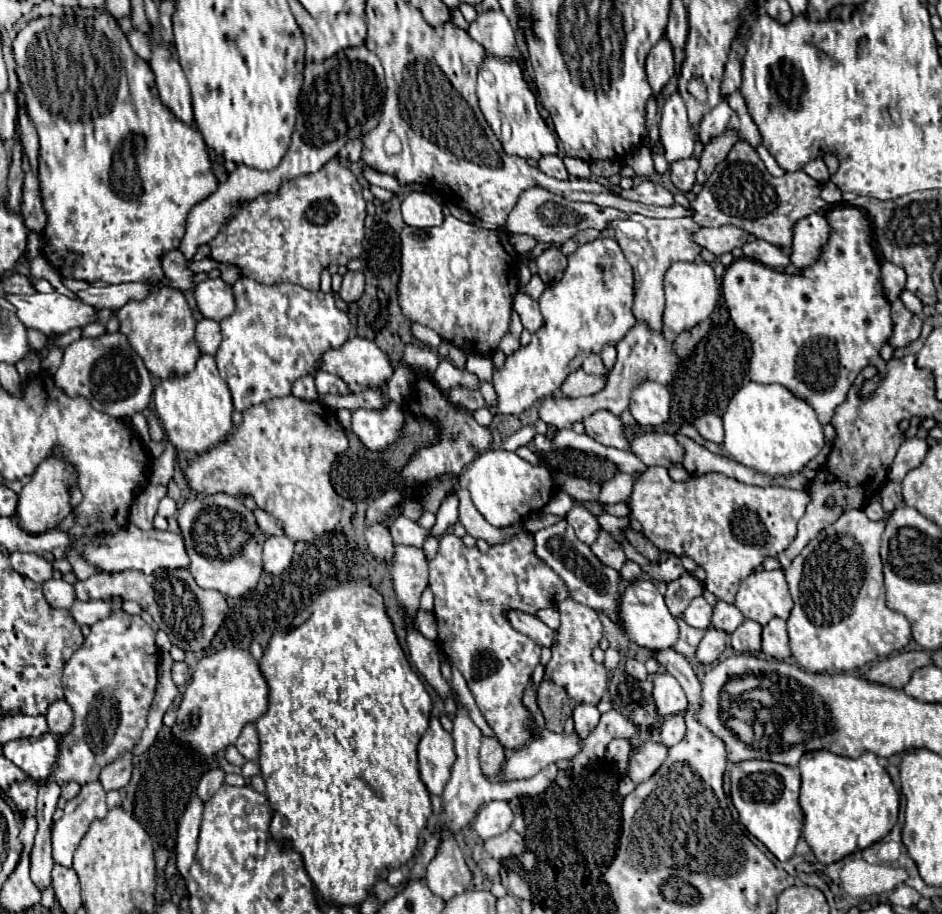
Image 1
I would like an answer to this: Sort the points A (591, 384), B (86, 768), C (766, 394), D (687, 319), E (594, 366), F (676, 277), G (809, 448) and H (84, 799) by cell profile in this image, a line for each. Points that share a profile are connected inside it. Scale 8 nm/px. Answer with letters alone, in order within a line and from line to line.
A
B
C G
D F
E
H

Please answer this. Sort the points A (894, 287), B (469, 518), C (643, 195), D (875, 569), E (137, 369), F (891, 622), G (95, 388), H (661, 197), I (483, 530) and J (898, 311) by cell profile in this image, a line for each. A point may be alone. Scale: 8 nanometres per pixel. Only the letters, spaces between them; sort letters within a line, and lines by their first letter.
A
B I
C H
D F
E G
J

